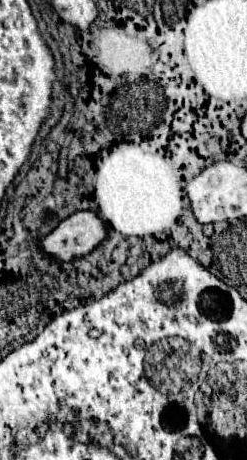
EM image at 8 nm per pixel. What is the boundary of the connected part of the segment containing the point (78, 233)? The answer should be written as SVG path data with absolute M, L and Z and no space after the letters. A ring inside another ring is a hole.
M77 211L57 225L39 245L55 261L71 261L89 255L107 239L107 227L93 211Z

